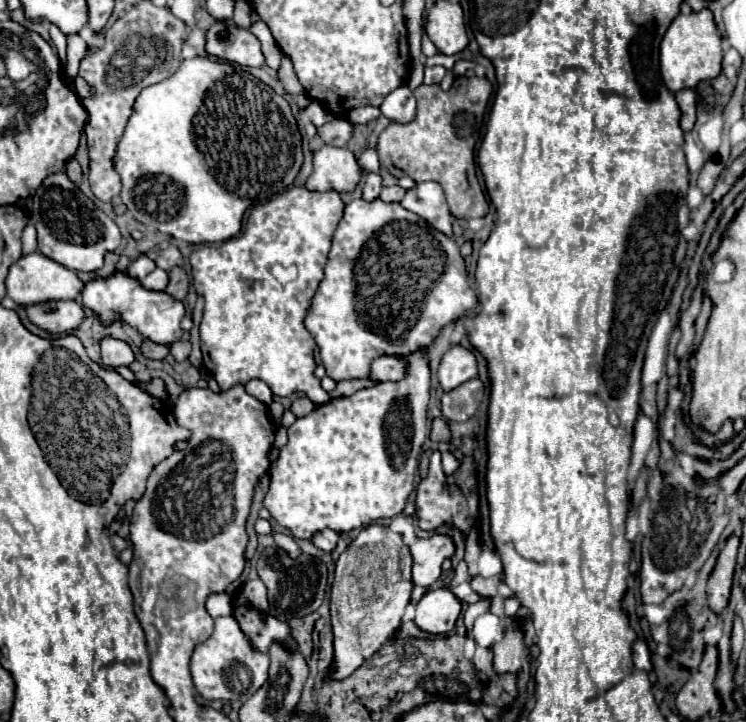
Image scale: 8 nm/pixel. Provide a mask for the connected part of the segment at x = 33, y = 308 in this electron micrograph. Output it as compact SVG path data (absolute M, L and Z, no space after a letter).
M44 301L26 307L28 321L50 335L68 333L84 319L84 307L76 301Z

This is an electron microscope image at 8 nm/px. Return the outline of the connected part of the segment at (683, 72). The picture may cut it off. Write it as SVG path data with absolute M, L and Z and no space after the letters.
M702 9L700 13L690 13L690 15L678 15L672 25L668 27L662 43L660 43L660 73L664 85L676 93L680 89L692 89L704 79L714 79L722 73L722 39L716 33L716 23L712 19L712 13L708 9Z

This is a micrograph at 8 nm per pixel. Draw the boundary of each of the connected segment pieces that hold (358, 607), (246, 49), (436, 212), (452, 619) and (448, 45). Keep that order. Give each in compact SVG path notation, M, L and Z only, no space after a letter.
M382 525L364 527L340 555L336 561L330 603L334 629L332 679L344 679L352 675L400 627L400 619L412 593L410 567L412 555L402 537Z
M216 21L206 31L206 53L230 63L246 67L262 67L264 55L260 41L248 29L234 25L232 21Z
M434 181L416 183L416 187L406 191L400 205L404 209L420 215L434 229L438 229L444 235L452 237L452 215L448 211L444 191L442 191L442 187L438 183L434 183Z
M448 587L428 589L416 605L414 623L430 635L444 635L454 629L460 607L458 597Z
M436 1L426 15L426 35L444 55L454 55L468 45L462 7L458 3Z

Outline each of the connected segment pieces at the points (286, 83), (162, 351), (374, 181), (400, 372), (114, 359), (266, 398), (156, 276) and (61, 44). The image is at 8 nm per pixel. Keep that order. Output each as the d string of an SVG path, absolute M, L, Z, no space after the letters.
M282 57L282 63L280 63L280 69L278 69L278 81L282 83L284 91L290 93L290 95L300 95L304 93L304 87L300 85L294 69L292 69L292 63L288 57Z
M150 341L142 343L142 351L146 357L166 357L168 355L168 347L166 345L156 345Z
M368 173L368 175L366 175L366 185L364 185L362 199L364 199L364 201L374 201L374 199L378 199L380 189L382 189L382 179L380 179L380 175Z
M388 355L378 357L376 361L372 361L370 369L372 369L370 379L378 381L378 383L382 383L382 381L398 381L406 373L402 357L388 357Z
M106 337L100 343L102 347L102 365L104 367L128 367L134 361L134 353L128 343Z
M252 379L250 383L246 383L246 393L256 397L258 401L262 401L264 405L270 405L272 403L272 391L268 389L268 385L264 381L258 381L258 379Z
M156 267L152 273L148 273L142 282L146 289L164 291L168 285L168 273L160 267Z
M50 25L50 37L52 37L54 45L56 45L56 53L58 53L62 69L64 69L64 65L66 65L66 35L58 27Z

